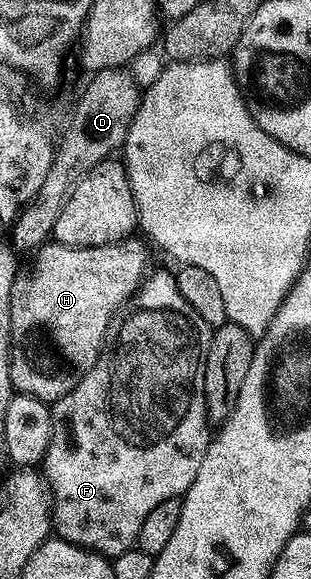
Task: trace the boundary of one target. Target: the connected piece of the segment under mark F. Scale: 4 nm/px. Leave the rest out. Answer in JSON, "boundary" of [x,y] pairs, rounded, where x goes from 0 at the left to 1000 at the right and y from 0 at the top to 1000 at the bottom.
{"boundary":[[[505,466],[457,485],[434,508],[434,522],[453,530],[431,542],[415,542],[389,556],[376,570],[376,592],[341,603],[312,625],[241,663],[241,670],[215,682],[193,687],[164,701],[164,767],[145,782],[138,800],[138,832],[151,841],[154,858],[164,862],[164,908],[180,927],[305,957],[331,957],[360,967],[395,953],[431,948],[447,926],[447,912],[460,912],[460,898],[473,884],[489,884],[524,864],[582,860],[614,843],[627,820],[640,817],[640,801],[653,801],[653,788],[672,772],[678,755],[678,727],[659,708],[656,691],[656,636],[666,622],[678,565],[588,518],[569,496],[566,478],[531,466]]]}

